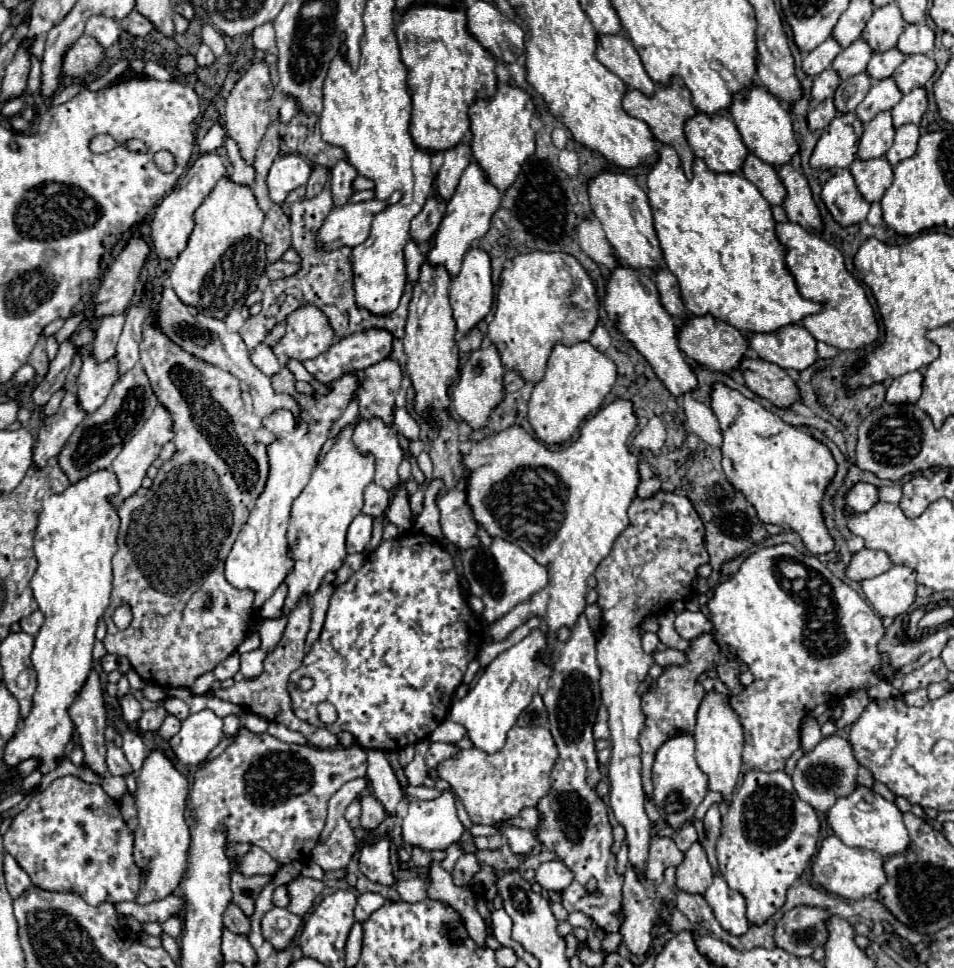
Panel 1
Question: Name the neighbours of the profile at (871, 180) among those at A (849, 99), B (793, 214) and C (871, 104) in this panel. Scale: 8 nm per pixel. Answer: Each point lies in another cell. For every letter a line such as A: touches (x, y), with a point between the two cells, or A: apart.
A: apart
B: apart
C: apart

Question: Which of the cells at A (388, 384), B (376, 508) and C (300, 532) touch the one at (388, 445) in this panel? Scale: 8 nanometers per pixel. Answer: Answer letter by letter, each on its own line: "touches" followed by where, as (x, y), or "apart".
A: touches (376, 417)
B: touches (381, 486)
C: touches (363, 454)

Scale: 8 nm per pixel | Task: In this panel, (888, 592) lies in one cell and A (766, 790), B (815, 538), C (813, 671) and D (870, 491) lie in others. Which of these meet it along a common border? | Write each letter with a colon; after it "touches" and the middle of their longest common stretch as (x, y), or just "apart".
A: apart
B: apart
C: touches (870, 605)
D: apart

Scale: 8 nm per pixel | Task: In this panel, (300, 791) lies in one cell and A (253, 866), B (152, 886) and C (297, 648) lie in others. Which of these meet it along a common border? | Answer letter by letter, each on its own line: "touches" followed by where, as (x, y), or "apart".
A: touches (267, 853)
B: touches (188, 792)
C: touches (322, 747)

